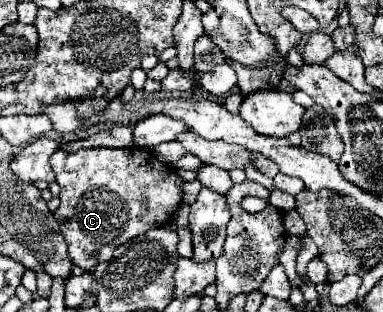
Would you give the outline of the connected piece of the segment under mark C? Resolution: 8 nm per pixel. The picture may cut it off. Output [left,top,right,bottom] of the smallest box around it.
[51,147,183,271]

